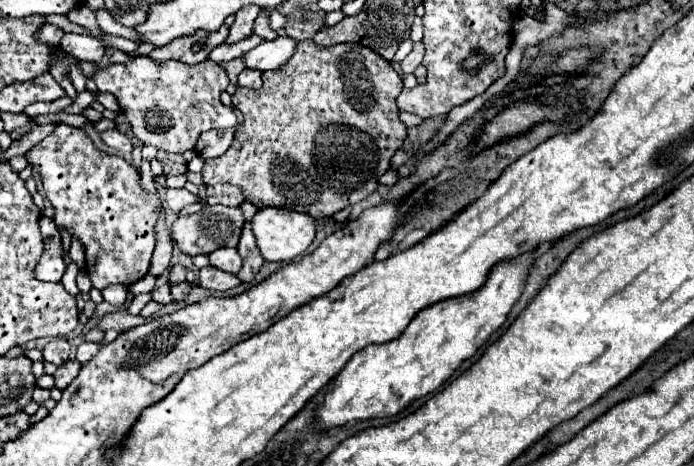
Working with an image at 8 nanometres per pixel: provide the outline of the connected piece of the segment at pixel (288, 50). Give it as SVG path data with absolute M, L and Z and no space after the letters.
M278 36L276 40L262 42L260 46L244 54L244 60L246 60L246 66L252 70L260 70L260 72L278 70L294 56L296 46L298 46L298 40L290 36Z

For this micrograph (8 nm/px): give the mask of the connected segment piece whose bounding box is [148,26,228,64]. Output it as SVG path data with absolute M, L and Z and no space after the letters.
M222 26L218 32L212 34L194 34L190 38L178 38L162 48L156 48L148 54L148 58L152 58L154 62L162 64L166 60L178 60L184 64L200 64L202 60L208 58L208 54L220 46L224 42L224 38L228 36L228 26Z

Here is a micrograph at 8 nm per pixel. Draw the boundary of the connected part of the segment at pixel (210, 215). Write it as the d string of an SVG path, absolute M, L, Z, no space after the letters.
M206 204L200 212L190 214L190 216L180 216L174 222L172 240L184 254L190 254L190 256L210 254L210 252L214 252L216 248L222 248L222 246L236 248L238 240L240 240L240 234L242 234L242 228L244 228L244 222L246 222L246 218L242 216L240 208Z

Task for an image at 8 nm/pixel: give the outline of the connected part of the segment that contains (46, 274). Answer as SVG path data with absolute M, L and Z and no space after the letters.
M44 216L39 219L39 227L44 240L44 252L34 268L34 276L42 282L60 282L66 270L60 232L54 222Z

